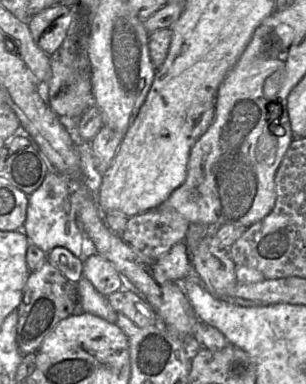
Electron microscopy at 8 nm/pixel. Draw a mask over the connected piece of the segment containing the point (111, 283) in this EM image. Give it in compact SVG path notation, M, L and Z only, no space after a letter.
M98 253L84 260L83 277L87 278L103 296L109 296L121 288L119 272L111 262Z

